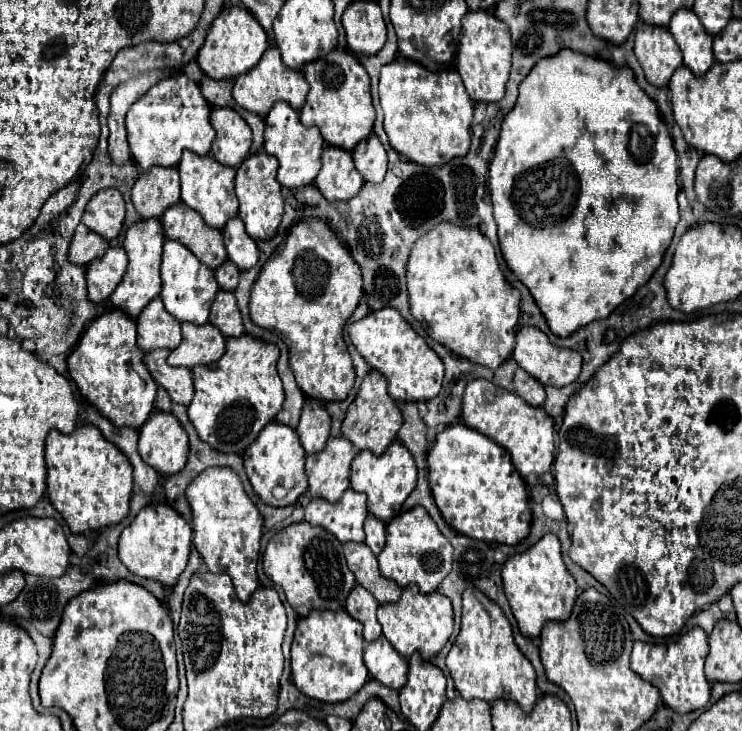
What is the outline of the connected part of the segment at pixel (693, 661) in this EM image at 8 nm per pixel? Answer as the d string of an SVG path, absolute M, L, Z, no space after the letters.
M693 628L677 642L669 642L669 644L635 642L631 652L631 668L643 680L659 688L663 702L671 710L679 714L687 714L703 708L711 698L711 684L703 672L705 658L707 658L707 634L703 628Z

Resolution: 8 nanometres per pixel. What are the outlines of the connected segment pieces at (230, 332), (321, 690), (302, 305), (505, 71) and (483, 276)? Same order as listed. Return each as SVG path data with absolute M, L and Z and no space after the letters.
M225 290L217 292L209 322L215 324L215 328L219 328L225 338L239 338L245 334L243 332L243 320L241 320L233 292L225 292Z
M315 610L301 618L291 646L293 684L309 698L321 702L343 702L359 692L367 682L363 664L363 624L351 618L347 610Z
M305 218L293 224L285 244L277 248L257 276L249 300L251 320L283 338L291 352L289 366L305 396L341 402L353 388L355 372L343 340L343 328L361 296L359 266L329 224L319 218Z
M487 10L467 12L463 16L463 34L456 52L456 71L463 78L463 86L475 102L499 102L505 94L505 84L511 68L511 36L503 20Z
M441 222L421 236L415 242L407 262L407 292L413 318L429 332L435 342L443 344L453 354L487 368L497 368L511 356L519 326L521 294L505 280L491 240L477 228Z

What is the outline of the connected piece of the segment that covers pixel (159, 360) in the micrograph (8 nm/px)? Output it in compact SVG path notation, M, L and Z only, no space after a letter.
M153 350L145 354L145 364L153 380L169 392L169 398L177 404L189 404L193 398L193 374L189 368L175 368L167 364L169 350Z

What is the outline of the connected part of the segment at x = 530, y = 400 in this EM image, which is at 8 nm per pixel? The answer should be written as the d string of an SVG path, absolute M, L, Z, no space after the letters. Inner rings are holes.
M521 368L515 370L513 376L513 384L515 384L515 392L531 406L541 406L545 402L545 386L539 384L535 378L531 378L527 372L523 372Z

